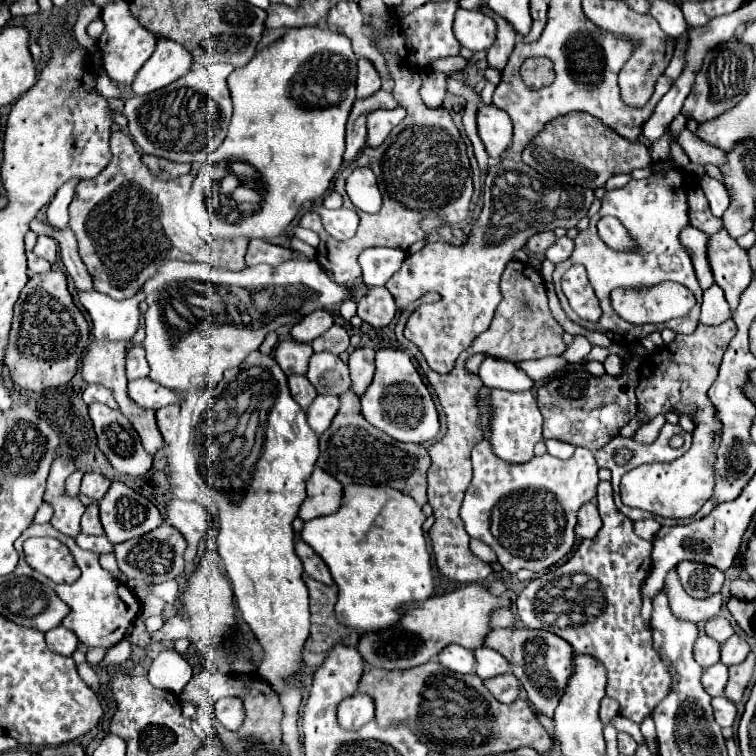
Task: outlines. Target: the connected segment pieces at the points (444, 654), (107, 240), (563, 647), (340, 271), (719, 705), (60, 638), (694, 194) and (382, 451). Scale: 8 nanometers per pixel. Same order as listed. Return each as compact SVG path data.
M448 645L440 651L438 661L456 673L472 673L474 671L474 653L466 647Z
M122 131L112 135L110 147L112 163L96 179L80 181L76 197L70 203L70 229L76 233L78 253L98 293L112 299L128 299L170 259L186 263L200 261L226 271L240 271L246 267L246 237L218 239L214 243L206 243L198 237L184 209L194 179L190 173L168 181L154 177L142 163L134 141Z
M492 629L484 645L498 651L512 667L512 673L522 683L528 701L534 705L534 709L546 717L554 715L554 709L558 705L558 699L564 691L564 683L568 681L568 675L572 673L572 647L558 635L550 631L534 631L534 629Z
M384 53L386 65L392 73L392 79L396 83L392 97L402 105L408 115L404 123L392 129L392 135L376 147L376 149L362 149L362 153L346 165L346 169L336 177L334 191L338 191L344 197L344 207L352 207L346 191L344 191L344 179L356 169L356 167L368 167L374 171L378 179L378 187L382 191L384 203L378 213L364 213L358 211L360 225L352 239L348 241L336 241L332 235L324 231L322 219L316 213L302 215L300 227L312 229L320 235L320 245L316 249L316 259L324 267L324 271L334 277L338 285L352 283L360 277L360 263L358 257L368 247L392 247L408 251L408 247L416 241L424 241L426 235L420 231L418 221L428 215L444 215L444 225L456 225L466 219L468 205L472 197L472 169L466 155L466 143L456 129L450 113L440 107L440 111L430 111L424 107L418 91L422 85L422 79L418 73L406 71L406 67L392 55Z
M714 697L712 707L714 707L714 717L716 717L718 725L732 727L732 723L736 719L736 705L732 701L728 701L726 697Z
M58 625L46 633L46 643L48 643L50 651L54 651L58 655L72 655L78 645L78 639L70 629Z
M696 187L694 191L688 193L688 215L690 215L690 225L704 231L706 235L714 235L716 231L720 231L722 227L722 219L714 217L710 211L710 205L702 193L700 187Z
M352 391L340 395L338 413L332 425L320 435L320 457L316 465L334 475L342 485L388 485L410 495L418 505L426 503L426 471L430 467L426 447L400 443L372 427L360 413L360 397L352 395Z

